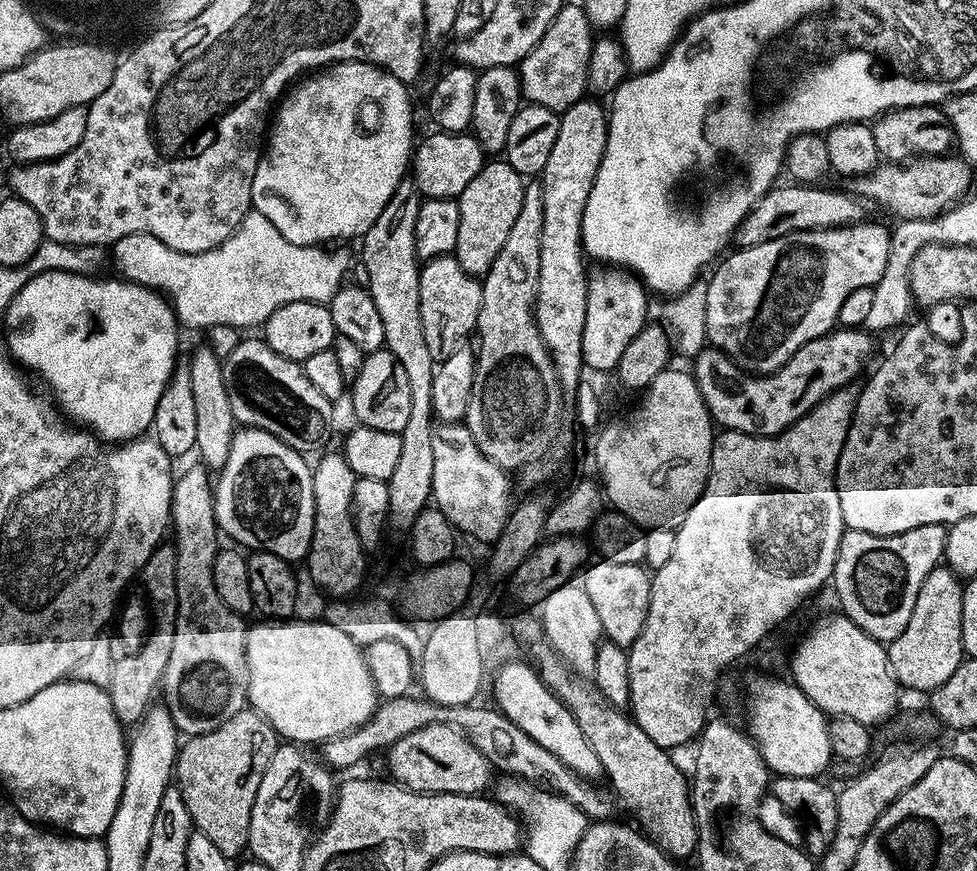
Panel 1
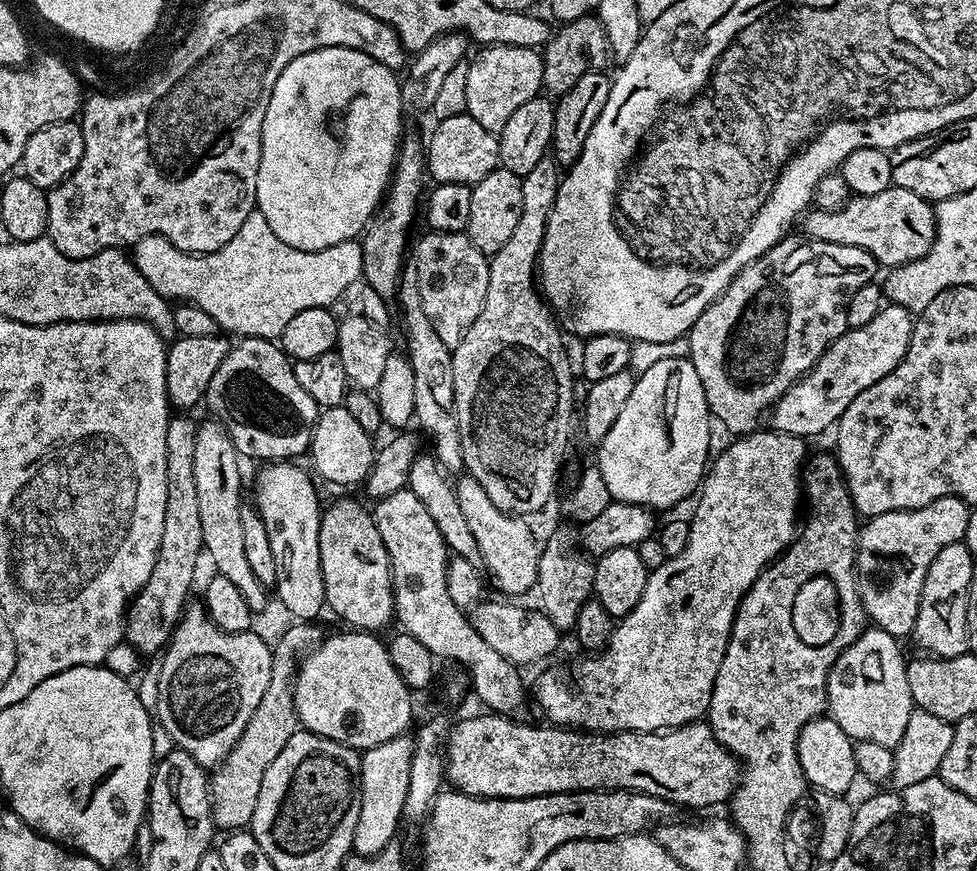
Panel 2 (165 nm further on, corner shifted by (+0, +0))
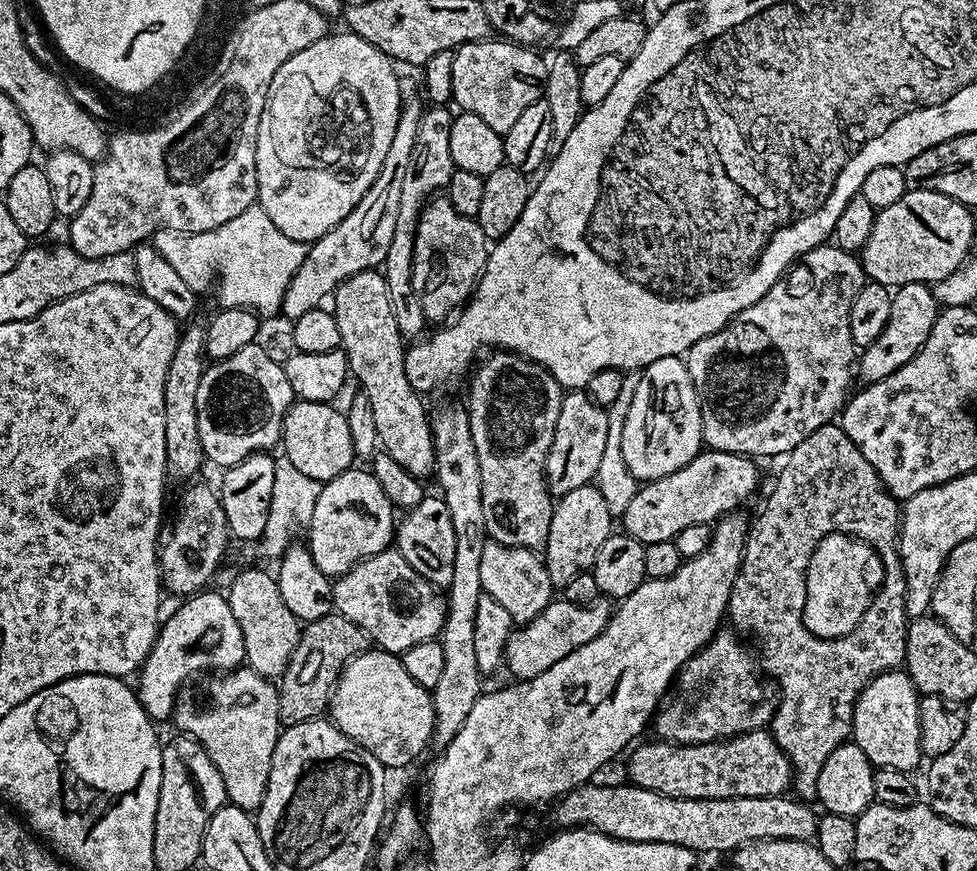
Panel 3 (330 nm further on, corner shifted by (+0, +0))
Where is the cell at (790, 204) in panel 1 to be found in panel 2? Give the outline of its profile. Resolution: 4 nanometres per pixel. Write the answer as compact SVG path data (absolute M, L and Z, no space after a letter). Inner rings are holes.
M893 186L882 190L882 194L853 195L842 207L836 208L832 212L828 209L813 207L804 213L803 224L803 235L807 239L834 242L842 246L858 246L869 252L876 259L877 265L884 267L885 264L885 269L891 270L900 264L922 259L927 254L935 241L936 213L933 205L922 199L918 194L910 194L910 190L902 190Z

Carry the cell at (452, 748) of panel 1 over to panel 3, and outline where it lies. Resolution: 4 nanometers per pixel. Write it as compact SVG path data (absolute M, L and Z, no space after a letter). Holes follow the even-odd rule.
M768 730L743 732L741 736L705 744L674 744L659 738L653 739L653 741L653 744L637 743L631 749L633 752L632 757L628 760L627 779L646 790L654 790L658 794L666 794L674 798L694 798L695 800L783 796L789 791L792 783L792 764L776 744L771 731Z

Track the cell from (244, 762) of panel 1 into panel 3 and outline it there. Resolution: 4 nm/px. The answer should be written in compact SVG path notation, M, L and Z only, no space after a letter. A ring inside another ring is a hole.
M335 610L329 616L307 621L301 627L298 646L294 646L286 670L278 678L281 725L317 719L323 713L320 711L329 707L332 690L348 661L365 651L369 644L364 631Z

